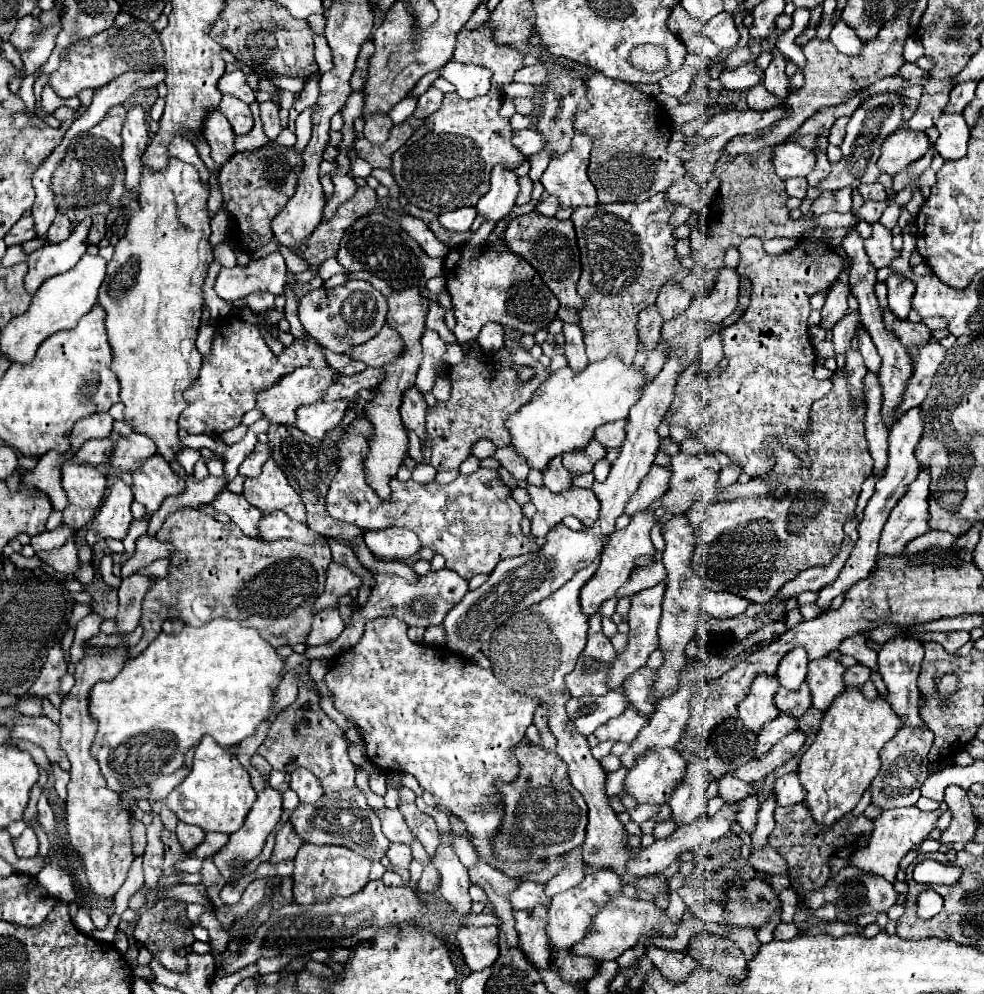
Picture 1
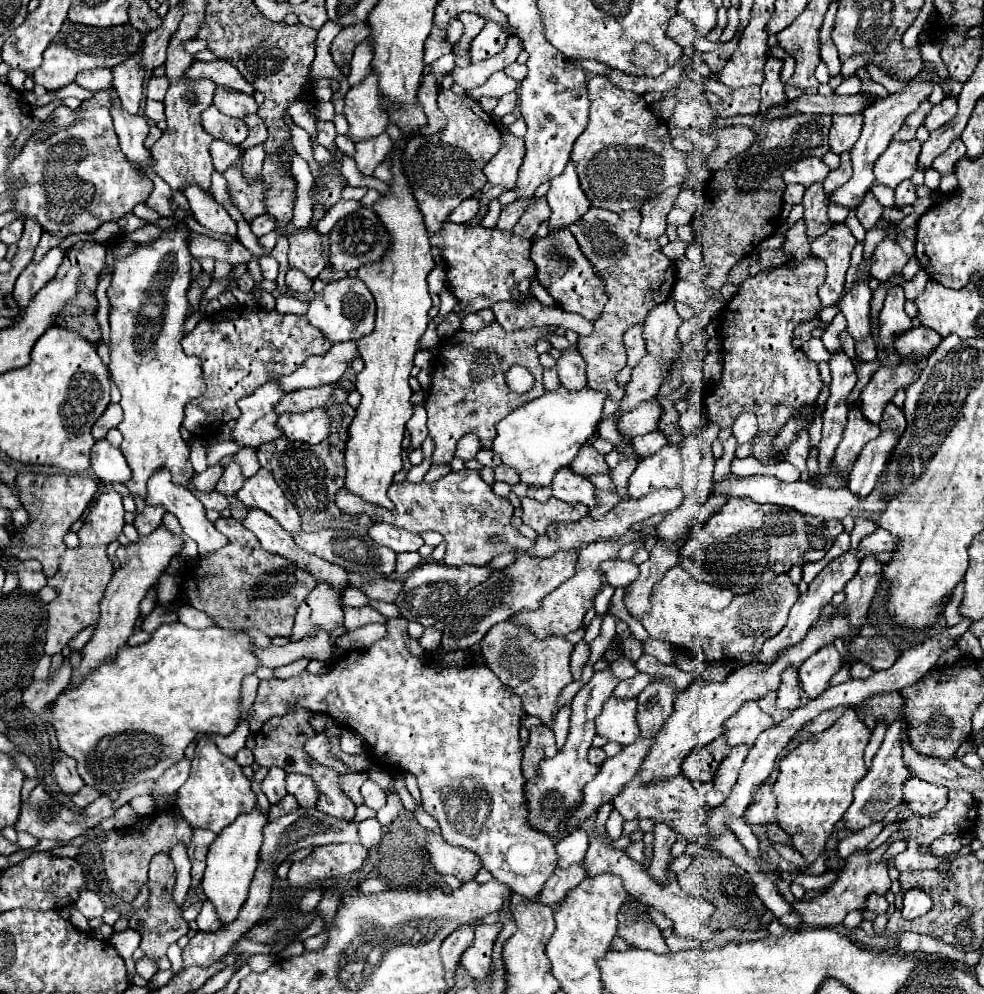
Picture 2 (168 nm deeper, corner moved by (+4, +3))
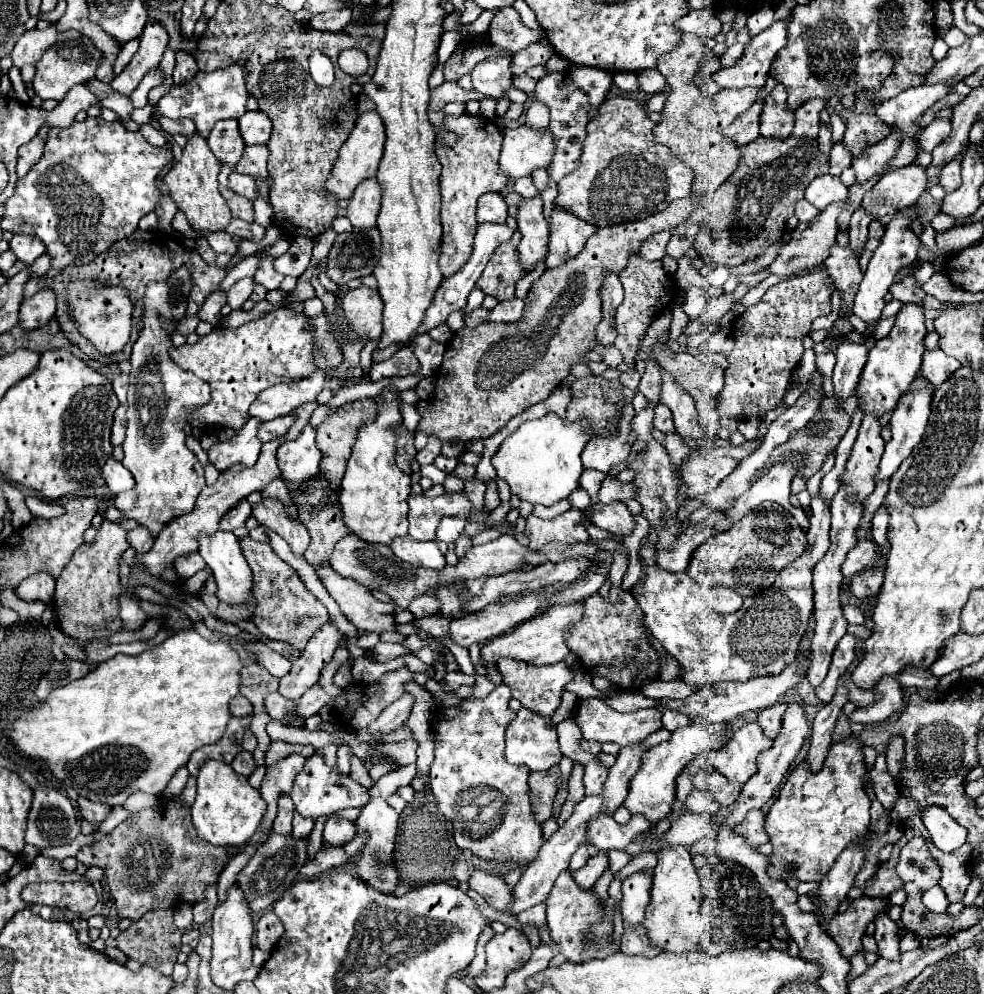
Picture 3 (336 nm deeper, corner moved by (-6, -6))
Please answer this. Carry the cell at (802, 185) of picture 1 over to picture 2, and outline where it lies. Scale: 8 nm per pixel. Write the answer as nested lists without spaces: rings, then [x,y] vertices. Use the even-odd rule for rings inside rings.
[[[792,184],[792,186],[786,186],[786,190],[782,194],[782,200],[786,204],[800,204],[802,202],[802,194],[804,194],[804,186]]]

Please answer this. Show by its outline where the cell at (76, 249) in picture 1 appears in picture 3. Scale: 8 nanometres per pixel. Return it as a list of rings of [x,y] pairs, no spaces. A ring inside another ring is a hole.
[[[42,289],[34,297],[22,301],[18,321],[20,327],[26,331],[32,331],[34,327],[42,327],[42,323],[48,323],[54,317],[56,311],[56,295],[52,289]]]

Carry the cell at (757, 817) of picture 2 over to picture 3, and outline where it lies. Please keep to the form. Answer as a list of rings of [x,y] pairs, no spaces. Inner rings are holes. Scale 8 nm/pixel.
[[[748,811],[746,819],[734,827],[734,831],[738,831],[738,835],[742,835],[750,845],[758,847],[762,843],[768,843],[768,835],[764,831],[764,813],[758,811]]]

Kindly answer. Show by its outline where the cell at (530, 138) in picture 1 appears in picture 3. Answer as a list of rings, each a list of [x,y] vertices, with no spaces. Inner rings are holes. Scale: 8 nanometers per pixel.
[[[534,99],[532,103],[530,103],[530,107],[528,107],[528,111],[526,111],[526,123],[530,123],[530,127],[536,127],[536,129],[544,129],[546,125],[548,125],[548,121],[550,121],[550,111],[548,111],[548,107],[542,103],[542,101],[538,101],[538,99]]]

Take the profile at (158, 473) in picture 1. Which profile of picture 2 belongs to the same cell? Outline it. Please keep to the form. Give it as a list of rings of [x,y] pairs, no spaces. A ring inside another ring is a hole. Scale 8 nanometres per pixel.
[[[156,470],[152,474],[152,478],[148,480],[148,494],[146,494],[146,504],[154,506],[154,504],[162,504],[168,512],[172,512],[178,520],[180,520],[180,526],[184,530],[184,534],[188,534],[194,542],[198,542],[198,552],[200,554],[208,554],[212,550],[220,550],[228,540],[224,534],[220,534],[208,520],[206,520],[206,514],[204,514],[204,506],[202,502],[186,488],[186,486],[180,486],[180,484],[174,484],[172,478],[170,478],[170,470]]]

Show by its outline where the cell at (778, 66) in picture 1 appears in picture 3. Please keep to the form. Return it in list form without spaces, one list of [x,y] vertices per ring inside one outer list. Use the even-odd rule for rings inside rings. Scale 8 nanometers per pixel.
[[[776,85],[776,89],[766,97],[760,115],[760,135],[786,139],[794,129],[794,113],[786,111],[786,89]]]

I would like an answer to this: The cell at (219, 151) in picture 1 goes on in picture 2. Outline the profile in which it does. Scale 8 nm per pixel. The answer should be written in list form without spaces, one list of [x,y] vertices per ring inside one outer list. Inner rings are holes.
[[[214,140],[212,146],[210,146],[210,154],[212,154],[212,162],[214,162],[214,168],[218,172],[224,172],[228,166],[232,166],[238,156],[240,156],[240,150],[236,146],[232,146],[230,142],[220,142],[220,140]]]

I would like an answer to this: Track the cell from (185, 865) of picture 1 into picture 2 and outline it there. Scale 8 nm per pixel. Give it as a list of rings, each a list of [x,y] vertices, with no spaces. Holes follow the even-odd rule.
[[[252,808],[250,812],[240,814],[228,828],[224,828],[208,850],[206,870],[204,870],[204,878],[202,878],[202,890],[204,890],[206,898],[214,902],[218,916],[224,924],[232,922],[238,916],[238,910],[246,900],[248,886],[250,886],[254,870],[258,866],[260,846],[264,842],[262,832],[264,832],[266,824],[268,824],[268,816],[264,812],[260,812],[258,808]]]

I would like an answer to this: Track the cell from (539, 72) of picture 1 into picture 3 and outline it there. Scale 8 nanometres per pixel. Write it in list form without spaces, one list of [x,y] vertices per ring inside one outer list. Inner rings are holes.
[[[524,73],[524,75],[514,75],[514,83],[512,83],[512,85],[514,85],[516,89],[532,95],[532,93],[534,93],[534,87],[536,87],[536,81]]]

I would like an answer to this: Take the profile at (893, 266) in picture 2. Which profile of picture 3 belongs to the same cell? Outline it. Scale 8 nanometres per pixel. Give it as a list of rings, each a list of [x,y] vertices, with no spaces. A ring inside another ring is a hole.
[[[912,275],[904,277],[902,281],[898,281],[898,283],[894,283],[894,285],[890,287],[890,293],[892,293],[894,299],[902,301],[904,305],[906,305],[906,303],[918,303],[918,305],[922,307],[926,293],[918,293],[918,291],[920,291],[920,289],[916,287],[916,279],[914,279]]]

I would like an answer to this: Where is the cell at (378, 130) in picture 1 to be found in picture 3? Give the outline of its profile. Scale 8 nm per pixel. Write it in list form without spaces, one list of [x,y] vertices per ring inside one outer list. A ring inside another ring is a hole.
[[[368,179],[360,183],[346,207],[346,217],[356,229],[370,229],[376,227],[378,211],[380,211],[380,185],[376,179]]]

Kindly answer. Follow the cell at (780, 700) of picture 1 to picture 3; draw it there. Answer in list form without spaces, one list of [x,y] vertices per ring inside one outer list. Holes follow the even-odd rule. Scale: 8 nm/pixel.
[[[778,703],[774,707],[768,707],[768,709],[762,709],[756,717],[756,723],[762,727],[764,735],[768,739],[776,739],[776,735],[780,733],[780,727],[782,727],[782,715],[786,711],[786,703]]]

